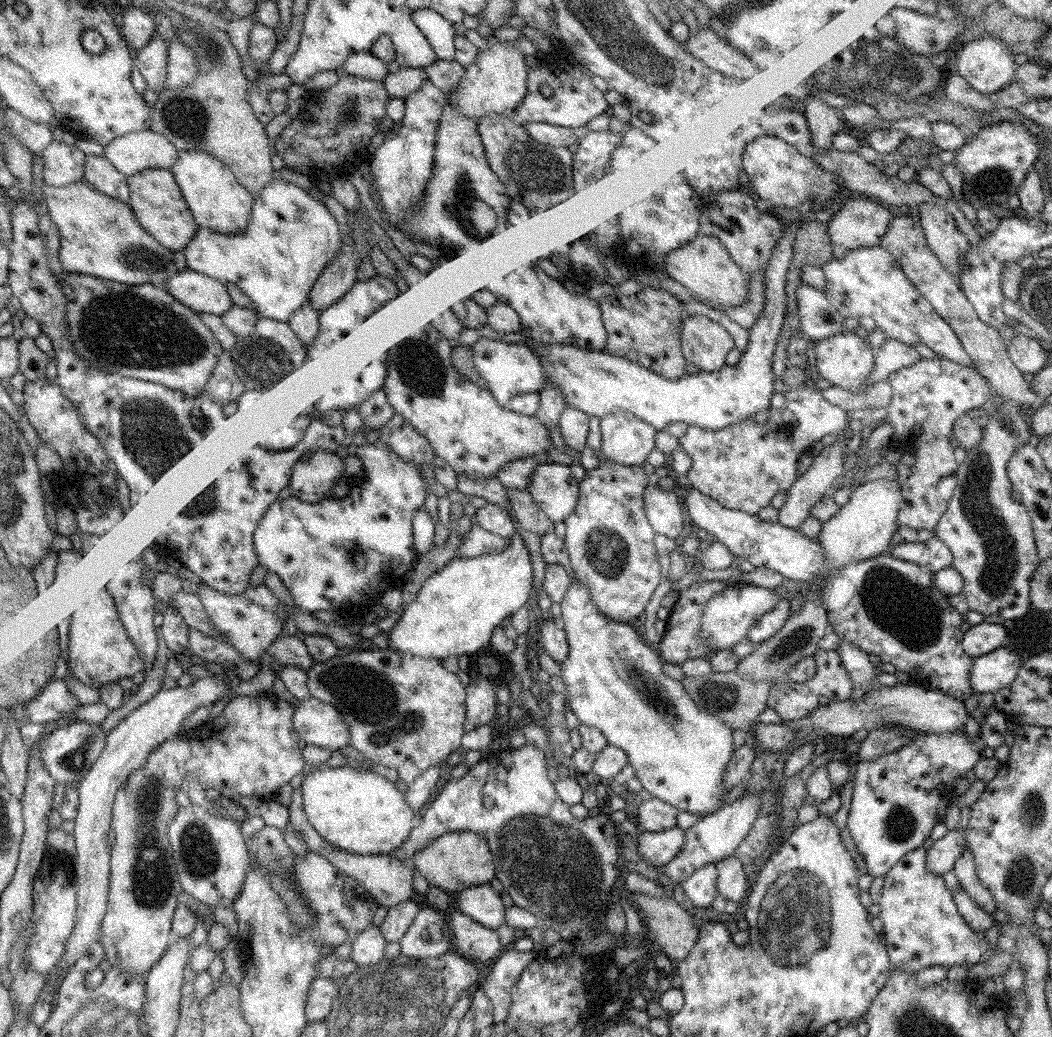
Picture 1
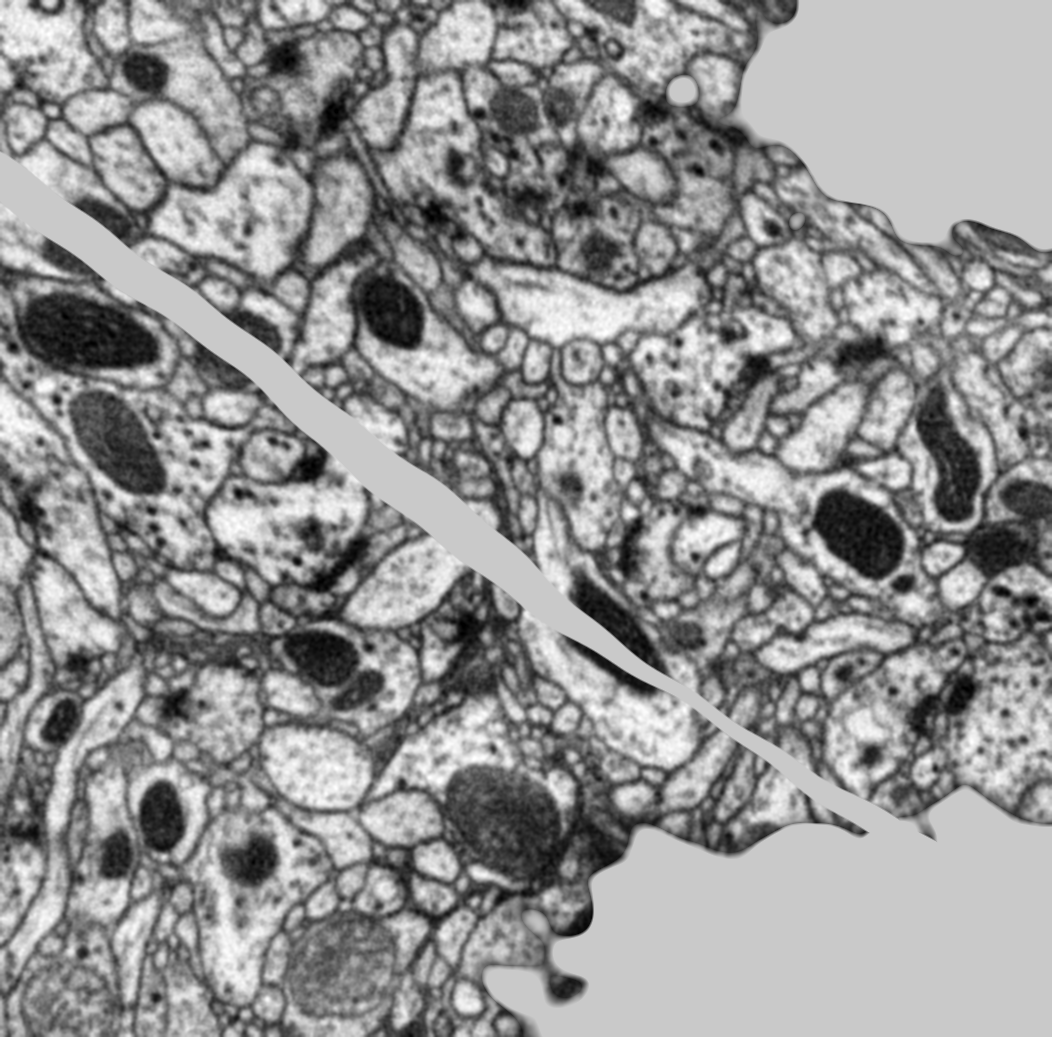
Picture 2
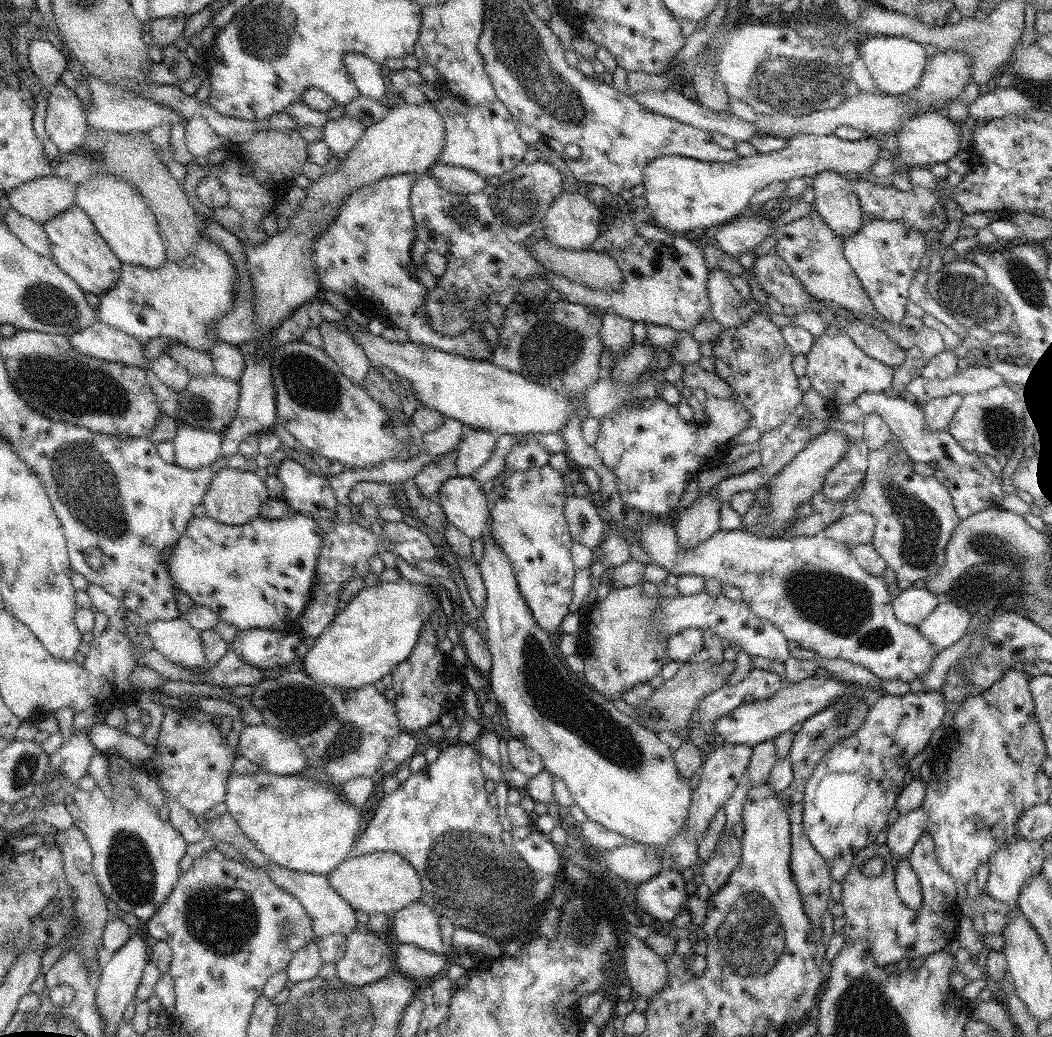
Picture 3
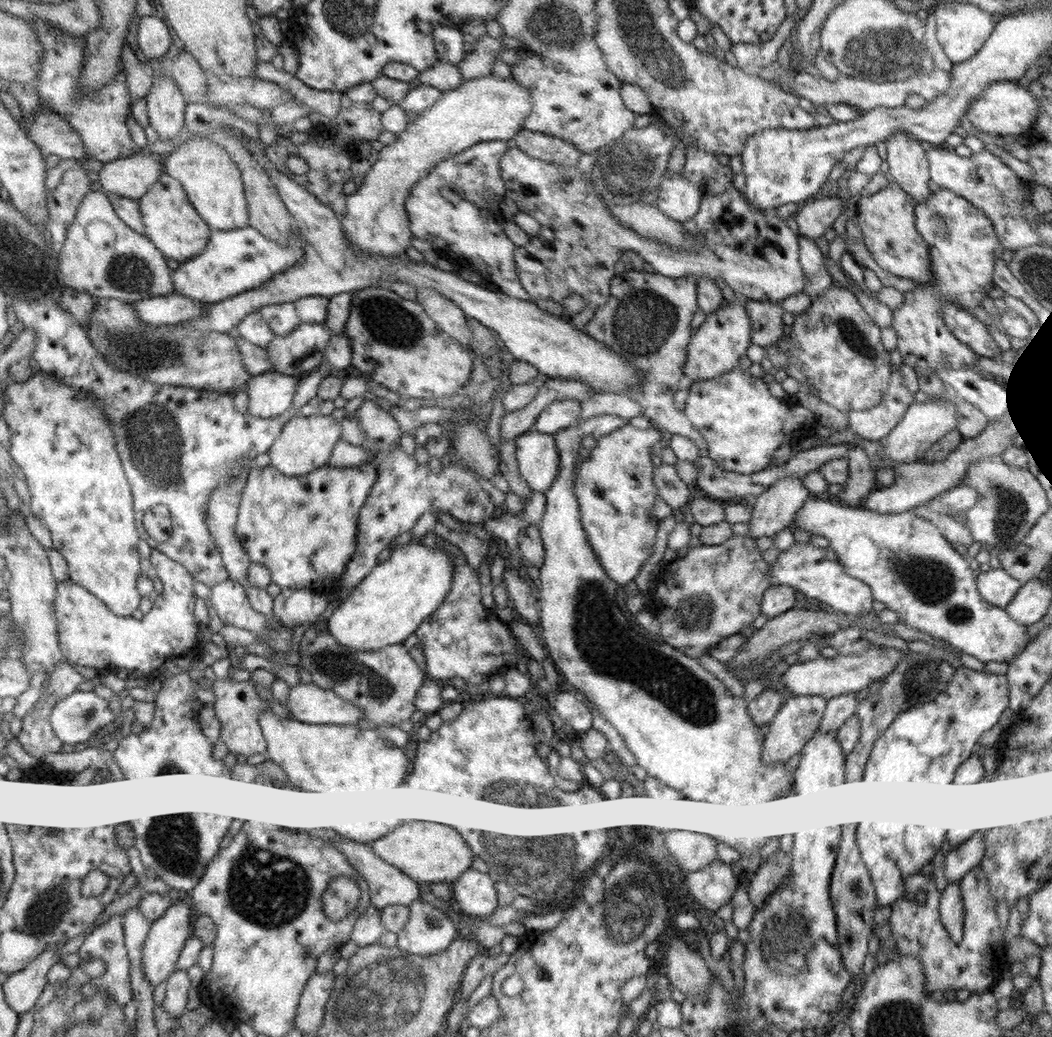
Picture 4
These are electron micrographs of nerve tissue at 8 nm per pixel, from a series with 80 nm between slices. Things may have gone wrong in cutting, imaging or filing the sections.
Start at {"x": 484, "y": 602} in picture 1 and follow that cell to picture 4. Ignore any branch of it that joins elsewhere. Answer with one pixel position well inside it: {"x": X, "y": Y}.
{"x": 382, "y": 611}

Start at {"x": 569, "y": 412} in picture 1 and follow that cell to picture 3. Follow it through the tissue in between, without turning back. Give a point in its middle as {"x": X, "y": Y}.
{"x": 476, "y": 449}

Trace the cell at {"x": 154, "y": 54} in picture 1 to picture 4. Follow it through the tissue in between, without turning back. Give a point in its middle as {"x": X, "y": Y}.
{"x": 166, "y": 111}

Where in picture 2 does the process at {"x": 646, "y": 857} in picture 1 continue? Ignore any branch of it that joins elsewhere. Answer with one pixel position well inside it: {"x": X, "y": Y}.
{"x": 638, "y": 798}

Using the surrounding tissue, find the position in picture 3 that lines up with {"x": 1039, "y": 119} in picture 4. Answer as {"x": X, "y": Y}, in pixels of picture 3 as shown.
{"x": 975, "y": 144}

